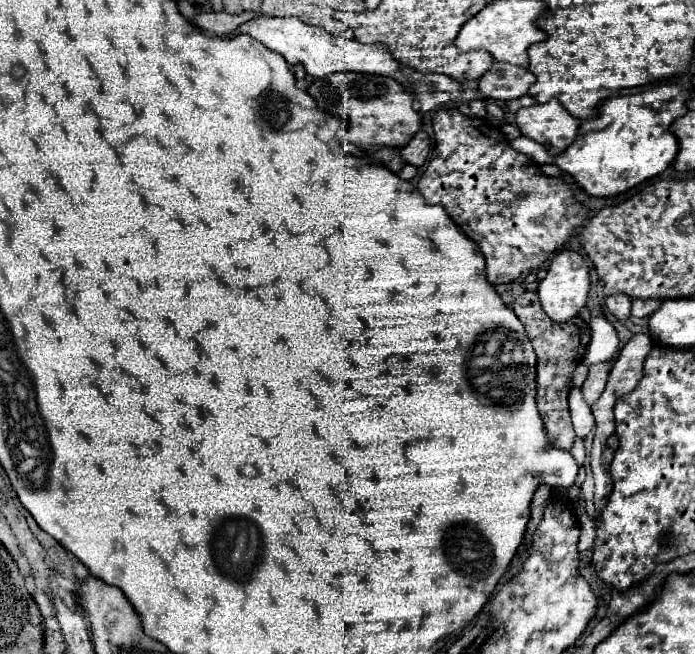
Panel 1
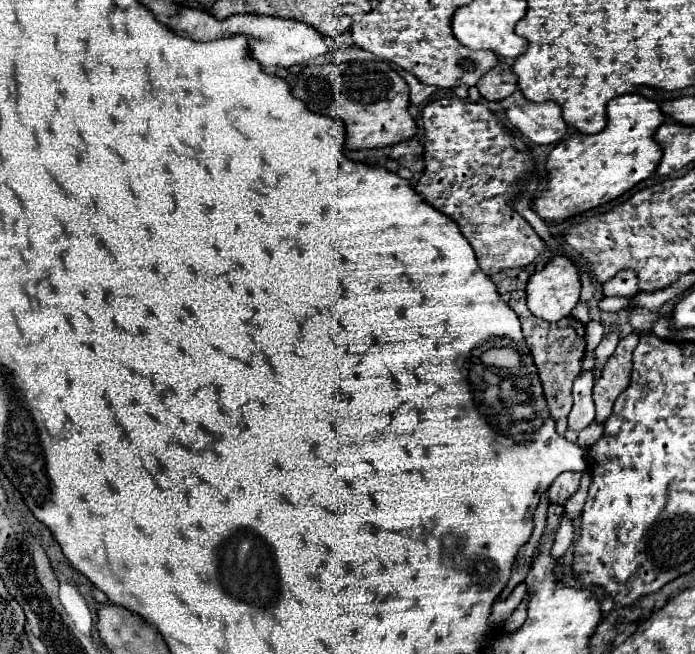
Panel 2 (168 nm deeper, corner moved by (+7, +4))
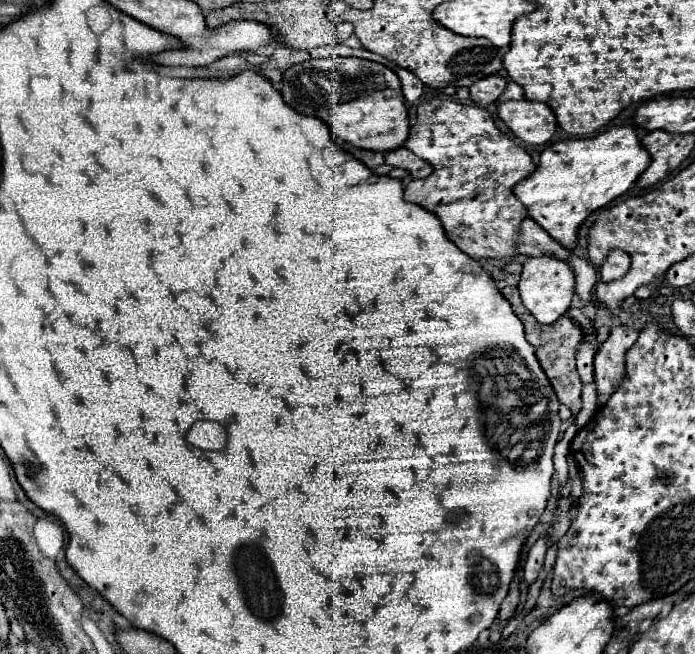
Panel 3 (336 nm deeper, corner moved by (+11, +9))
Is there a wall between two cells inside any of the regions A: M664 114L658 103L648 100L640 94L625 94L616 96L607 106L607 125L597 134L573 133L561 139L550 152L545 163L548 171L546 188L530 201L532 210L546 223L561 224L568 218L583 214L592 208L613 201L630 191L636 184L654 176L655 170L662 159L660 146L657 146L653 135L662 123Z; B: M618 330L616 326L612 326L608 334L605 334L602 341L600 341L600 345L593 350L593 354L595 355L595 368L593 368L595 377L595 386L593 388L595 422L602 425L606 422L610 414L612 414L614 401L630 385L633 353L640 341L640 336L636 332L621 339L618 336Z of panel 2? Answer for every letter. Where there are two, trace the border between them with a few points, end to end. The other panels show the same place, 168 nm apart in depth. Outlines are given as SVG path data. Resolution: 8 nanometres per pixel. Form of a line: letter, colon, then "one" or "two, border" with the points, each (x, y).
A: one
B: two, border (621, 339), (602, 365), (599, 376), (595, 379)

